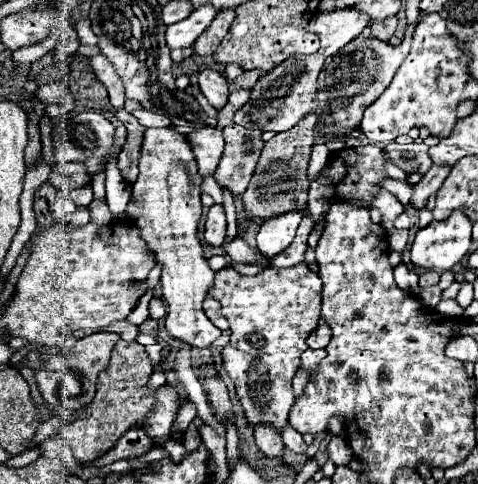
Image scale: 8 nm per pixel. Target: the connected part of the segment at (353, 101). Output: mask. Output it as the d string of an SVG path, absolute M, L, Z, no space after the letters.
M359 36L351 40L343 48L343 52L329 58L325 68L325 94L327 94L327 104L333 112L333 118L343 128L357 128L361 124L363 110L385 92L385 88L391 84L397 68L407 58L407 54L409 54L409 48L405 50L401 44L391 46L377 38Z

